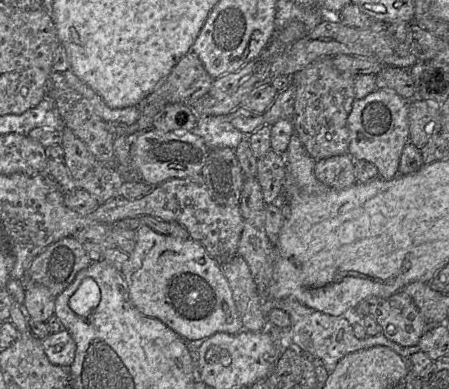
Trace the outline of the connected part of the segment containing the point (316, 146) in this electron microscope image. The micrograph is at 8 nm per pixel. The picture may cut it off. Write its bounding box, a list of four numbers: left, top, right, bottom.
[291,57,355,160]

